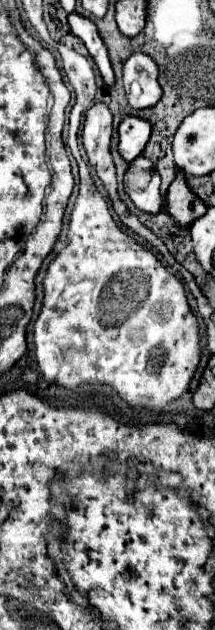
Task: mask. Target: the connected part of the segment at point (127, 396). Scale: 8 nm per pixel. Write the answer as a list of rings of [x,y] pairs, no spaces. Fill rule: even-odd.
[[[65,45],[59,47],[63,61],[63,71],[69,77],[69,83],[75,89],[75,105],[69,115],[69,136],[67,145],[73,157],[79,163],[79,195],[71,213],[71,227],[67,233],[67,245],[51,261],[47,275],[43,279],[43,305],[35,321],[33,339],[37,349],[37,365],[47,383],[55,383],[67,389],[77,389],[83,385],[107,385],[111,387],[131,409],[157,409],[165,407],[173,399],[181,397],[187,389],[197,365],[199,365],[199,335],[197,319],[189,309],[185,289],[181,281],[169,273],[151,249],[139,245],[135,239],[125,235],[113,221],[107,203],[97,193],[91,179],[87,163],[79,155],[77,134],[81,124],[81,115],[93,105],[95,97],[95,73],[91,63],[73,49]],[[67,329],[81,333],[81,339],[75,345],[67,347]]]

